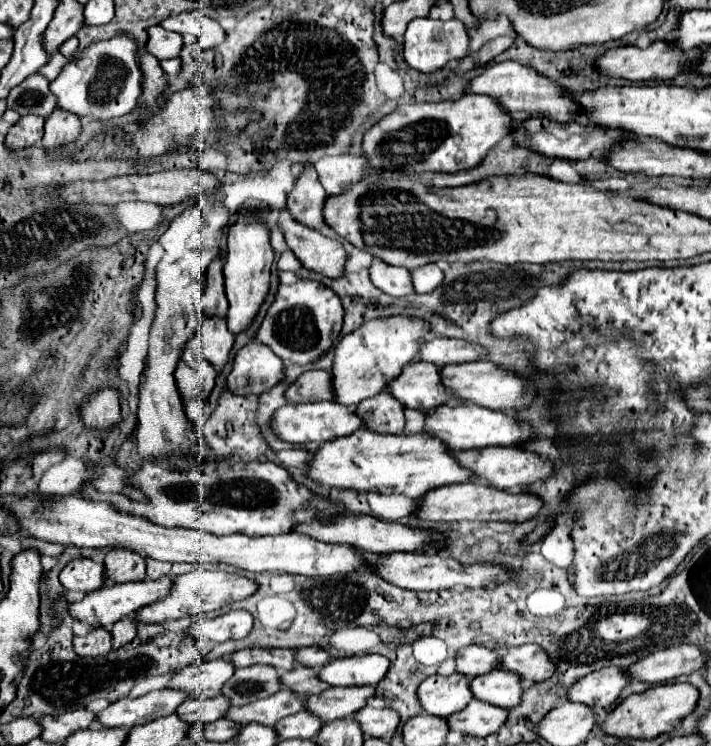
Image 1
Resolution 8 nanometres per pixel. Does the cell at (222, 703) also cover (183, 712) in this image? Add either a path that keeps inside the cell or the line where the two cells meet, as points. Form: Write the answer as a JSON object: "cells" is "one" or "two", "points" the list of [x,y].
{"cells":"one","points":[[188,708]]}

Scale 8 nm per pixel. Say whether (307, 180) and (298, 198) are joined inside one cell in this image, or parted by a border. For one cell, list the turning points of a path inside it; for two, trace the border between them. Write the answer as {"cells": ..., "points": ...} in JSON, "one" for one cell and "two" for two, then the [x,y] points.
{"cells":"one","points":[[300,189]]}

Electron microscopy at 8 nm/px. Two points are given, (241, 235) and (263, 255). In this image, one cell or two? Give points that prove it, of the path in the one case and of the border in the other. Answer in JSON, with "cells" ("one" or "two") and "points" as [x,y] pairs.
{"cells":"one","points":[[251,245]]}

